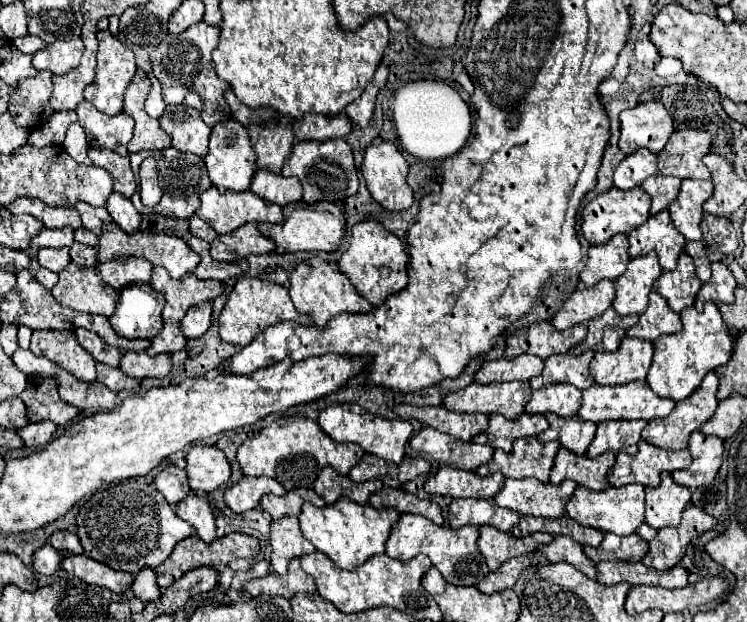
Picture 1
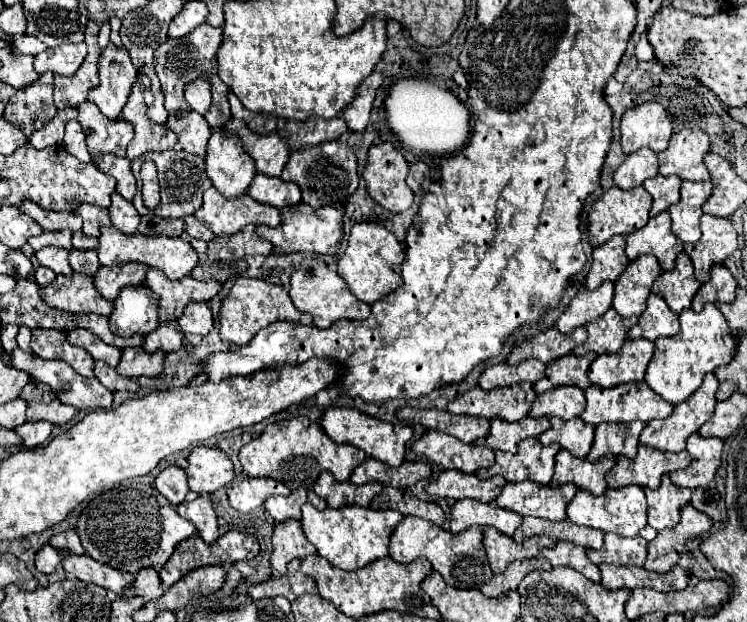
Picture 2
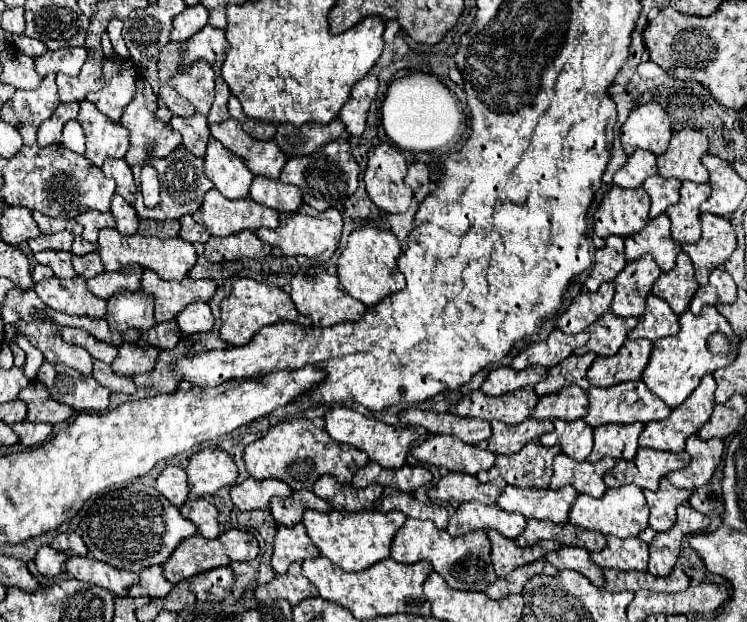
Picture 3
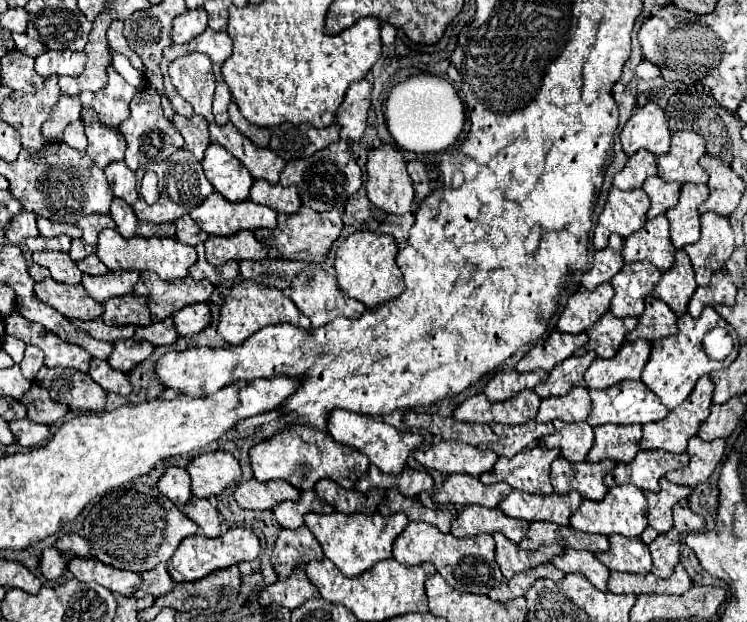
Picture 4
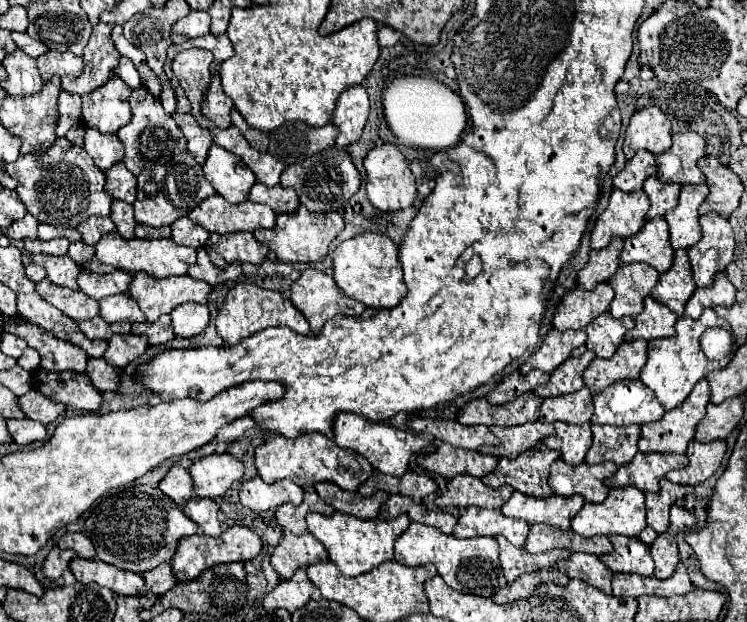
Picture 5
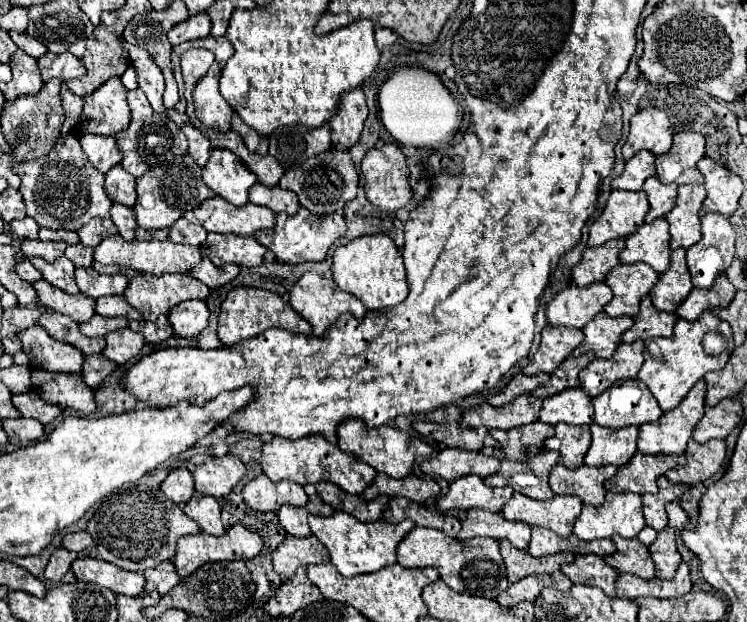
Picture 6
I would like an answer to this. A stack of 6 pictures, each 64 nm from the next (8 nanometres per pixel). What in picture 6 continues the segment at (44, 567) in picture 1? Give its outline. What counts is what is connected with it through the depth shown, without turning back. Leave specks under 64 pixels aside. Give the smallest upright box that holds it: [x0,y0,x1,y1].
[44,548,78,582]

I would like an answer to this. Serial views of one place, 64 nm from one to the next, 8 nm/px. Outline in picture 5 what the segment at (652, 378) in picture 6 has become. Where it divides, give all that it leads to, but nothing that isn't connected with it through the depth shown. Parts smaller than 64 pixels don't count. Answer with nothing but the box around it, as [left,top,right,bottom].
[640,308,730,410]

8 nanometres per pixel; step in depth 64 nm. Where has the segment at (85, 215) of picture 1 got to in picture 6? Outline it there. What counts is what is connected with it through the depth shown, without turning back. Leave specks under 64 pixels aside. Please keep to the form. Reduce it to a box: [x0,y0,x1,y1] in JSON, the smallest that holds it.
[78,218,116,248]

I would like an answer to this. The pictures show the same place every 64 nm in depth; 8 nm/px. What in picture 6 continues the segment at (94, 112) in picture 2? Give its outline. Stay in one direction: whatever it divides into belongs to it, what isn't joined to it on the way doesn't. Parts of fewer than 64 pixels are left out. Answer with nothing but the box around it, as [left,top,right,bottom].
[80,134,120,172]

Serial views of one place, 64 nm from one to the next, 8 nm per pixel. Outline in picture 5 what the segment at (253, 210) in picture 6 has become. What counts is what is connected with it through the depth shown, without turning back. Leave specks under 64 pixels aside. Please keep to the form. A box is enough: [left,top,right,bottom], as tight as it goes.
[190,194,276,234]

